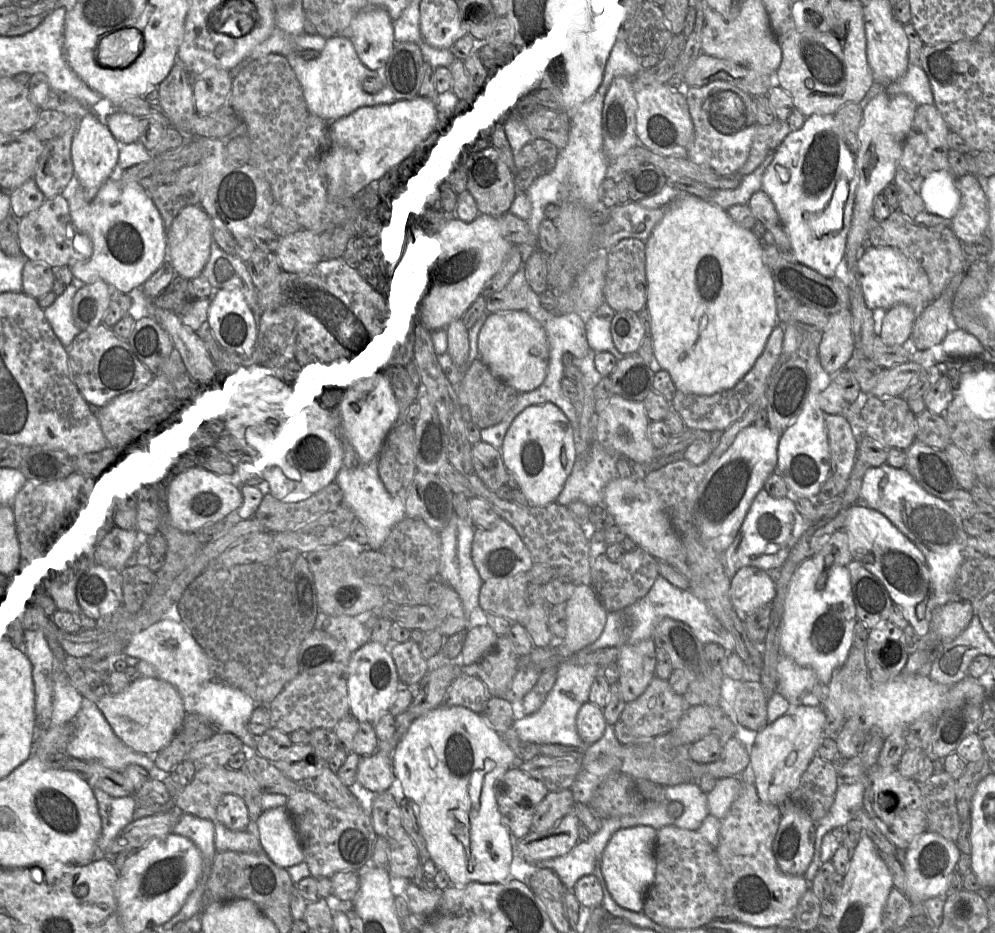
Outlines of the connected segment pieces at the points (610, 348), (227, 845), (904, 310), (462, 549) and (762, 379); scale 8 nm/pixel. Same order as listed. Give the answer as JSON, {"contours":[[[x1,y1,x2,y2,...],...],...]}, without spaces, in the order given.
{"contours":[[[604,302,586,322,586,333,590,348,595,352,610,352,621,360,625,357,614,345,611,335,611,322,615,311]],[[212,821,214,824,214,846,217,852,244,852,262,853,263,849,257,835,250,834,247,830,232,831,226,828,219,821]],[[898,304,887,310,880,338,890,346,910,345,910,338,918,313,910,306]],[[453,513,447,526,439,532,441,543,439,576,459,595,469,619,469,627,478,624,487,625,485,612,479,605,479,594,483,581,472,560,474,529,475,527,470,519,462,519,456,513]],[[779,323,770,334,762,353,751,370,730,389,711,395,683,392,677,390,667,370,658,368,653,378,652,390,660,393,669,403,672,403,673,409,681,416,686,428,704,430,710,433,724,431,739,419,763,393,766,393,770,375,778,364,783,339,783,323]]]}

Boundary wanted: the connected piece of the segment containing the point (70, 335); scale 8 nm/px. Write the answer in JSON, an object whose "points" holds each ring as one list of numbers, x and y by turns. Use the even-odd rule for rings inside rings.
{"points":[[69,285,51,306,43,309,53,332,67,351,75,337,81,332,75,325,72,315,73,298,77,291,76,286]]}

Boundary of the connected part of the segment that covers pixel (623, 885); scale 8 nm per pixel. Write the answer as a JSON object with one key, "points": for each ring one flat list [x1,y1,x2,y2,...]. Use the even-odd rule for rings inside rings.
{"points":[[637,825,621,828,613,833,601,860,601,872,613,900,622,908,633,912,643,911,645,897,655,878,655,842,657,830]]}

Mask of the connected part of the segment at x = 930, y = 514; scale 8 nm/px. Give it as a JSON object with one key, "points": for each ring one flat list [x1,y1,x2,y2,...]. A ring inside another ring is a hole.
{"points":[[887,463,867,469,860,499,887,517,923,553,931,577,928,607,933,611,950,602,955,577,965,560,964,549,969,537,962,518,950,503,925,491,905,468,894,468]]}

